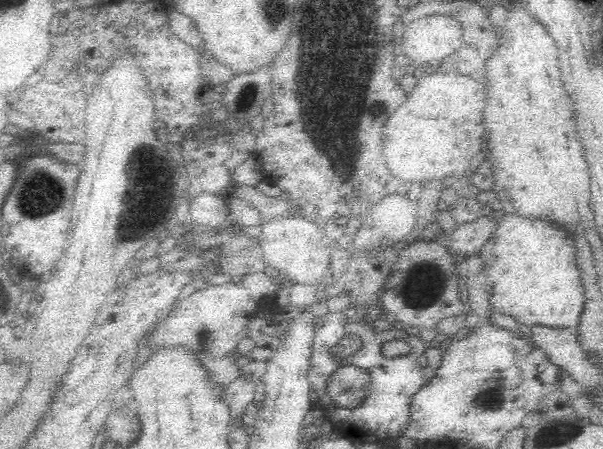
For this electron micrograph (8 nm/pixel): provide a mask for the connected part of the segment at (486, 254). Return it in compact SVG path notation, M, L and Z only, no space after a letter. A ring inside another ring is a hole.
M497 212L496 216L496 228L488 239L487 243L481 247L478 252L478 257L485 266L485 274L487 274L486 292L489 293L489 303L495 306L499 312L505 315L508 323L516 328L520 329L524 326L535 325L553 325L553 327L573 327L579 323L581 319L581 311L583 311L583 305L585 305L585 287L583 287L583 275L581 275L581 269L577 263L577 241L573 239L571 231L567 231L567 227L563 223L555 223L555 221L547 221L543 217L519 217L515 214L505 214Z

